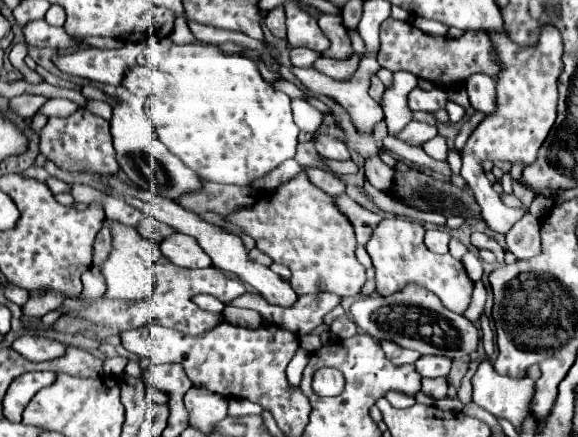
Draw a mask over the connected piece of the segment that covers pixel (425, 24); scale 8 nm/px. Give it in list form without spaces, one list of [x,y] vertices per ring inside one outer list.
[[[420,17],[414,19],[414,25],[416,25],[422,33],[432,35],[432,37],[442,37],[442,35],[446,35],[446,31],[448,31],[446,25],[438,23],[438,21],[430,21],[430,19],[420,19]]]

